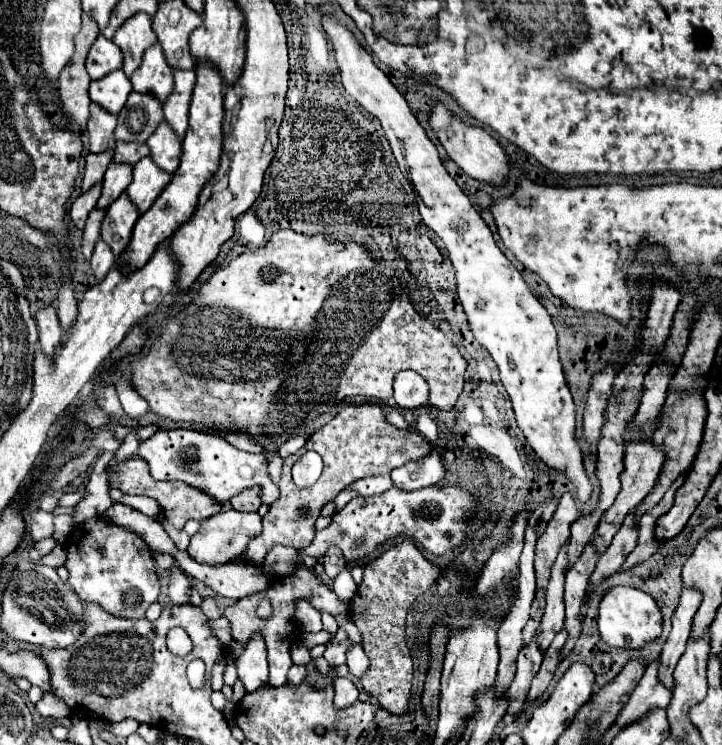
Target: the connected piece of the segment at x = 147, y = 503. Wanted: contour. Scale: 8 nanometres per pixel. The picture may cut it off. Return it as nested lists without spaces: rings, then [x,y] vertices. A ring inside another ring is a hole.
[[[125,495],[125,497],[121,499],[121,503],[133,507],[133,509],[139,509],[141,513],[145,513],[145,515],[149,515],[149,517],[155,517],[155,519],[161,517],[161,507],[159,507],[159,503],[157,503],[155,499],[151,499],[151,497],[131,497],[131,495]]]

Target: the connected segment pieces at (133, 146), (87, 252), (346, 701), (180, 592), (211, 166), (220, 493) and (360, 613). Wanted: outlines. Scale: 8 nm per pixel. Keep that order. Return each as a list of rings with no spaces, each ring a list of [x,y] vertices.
[[[117,143],[113,163],[135,165],[145,155],[149,155],[149,147],[145,143]]]
[[[93,209],[89,213],[89,219],[87,219],[87,225],[83,229],[83,239],[81,239],[81,253],[83,257],[89,261],[91,259],[91,253],[93,253],[93,247],[99,239],[99,227],[101,227],[101,219],[103,219],[105,211],[101,209]]]
[[[337,677],[333,681],[333,687],[335,687],[335,707],[337,709],[343,709],[351,703],[357,701],[357,695],[359,695],[359,689],[355,687],[355,683],[347,677]]]
[[[173,569],[171,581],[169,581],[169,599],[175,605],[189,603],[189,593],[191,593],[191,585],[189,585],[187,575],[181,569]]]
[[[199,63],[197,67],[197,83],[193,89],[191,99],[191,113],[189,113],[189,129],[183,139],[183,155],[181,165],[173,173],[171,183],[163,189],[163,193],[157,197],[157,201],[151,205],[147,213],[139,217],[133,229],[133,237],[129,243],[129,249],[123,257],[119,257],[119,263],[127,263],[127,267],[141,267],[145,259],[151,257],[151,251],[163,239],[169,239],[173,231],[179,229],[179,223],[185,223],[193,211],[199,197],[199,191],[203,189],[203,183],[211,179],[215,173],[215,167],[219,165],[219,151],[221,151],[221,121],[223,121],[223,87],[221,87],[221,75],[207,63]]]
[[[185,427],[157,431],[153,437],[139,443],[137,455],[149,463],[153,479],[183,481],[195,489],[201,489],[221,505],[255,485],[261,487],[262,503],[270,506],[279,499],[279,487],[271,483],[271,479],[267,479],[267,469],[265,469],[267,457],[261,453],[241,451],[233,447],[227,439],[213,433],[185,429]]]
[[[411,539],[395,543],[389,551],[365,565],[363,581],[351,599],[349,619],[357,625],[363,637],[363,649],[371,661],[369,669],[361,677],[361,684],[371,693],[383,709],[401,715],[407,709],[411,695],[413,661],[405,645],[405,615],[411,603],[437,581],[441,571],[423,557]]]

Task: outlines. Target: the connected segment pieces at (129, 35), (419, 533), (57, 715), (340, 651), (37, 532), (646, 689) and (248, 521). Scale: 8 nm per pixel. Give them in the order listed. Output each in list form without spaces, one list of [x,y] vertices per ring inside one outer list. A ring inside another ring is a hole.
[[[133,15],[113,35],[113,43],[123,53],[123,73],[129,77],[141,65],[145,49],[157,43],[155,33],[151,31],[151,19],[147,15]]]
[[[391,487],[383,495],[377,495],[375,499],[353,497],[343,507],[343,511],[333,517],[333,523],[327,529],[317,531],[313,543],[301,549],[301,553],[321,557],[325,555],[329,545],[337,545],[343,551],[345,561],[353,563],[369,555],[379,543],[403,533],[405,537],[417,539],[417,543],[421,543],[429,553],[443,555],[461,545],[467,529],[465,521],[473,515],[475,509],[477,509],[475,499],[467,491],[455,487],[445,489],[427,487],[419,491],[399,491]]]
[[[45,693],[43,699],[35,705],[35,709],[39,711],[41,717],[47,717],[47,719],[63,719],[63,717],[69,717],[71,713],[69,707],[53,693]]]
[[[345,641],[345,643],[341,643],[341,645],[333,645],[333,643],[329,643],[329,645],[327,645],[327,649],[325,649],[323,657],[327,659],[327,663],[329,663],[329,665],[337,667],[337,665],[343,665],[343,663],[345,663],[347,643],[349,643],[349,641]]]
[[[33,511],[31,513],[31,539],[39,541],[45,537],[51,537],[53,533],[53,515],[47,511]]]
[[[659,659],[647,665],[643,679],[639,681],[637,689],[631,693],[627,705],[619,713],[617,723],[625,723],[627,719],[639,719],[639,715],[647,715],[651,707],[667,709],[667,705],[671,703],[671,691],[659,681],[657,671],[659,671]]]
[[[227,509],[227,511],[221,511],[213,517],[201,521],[199,531],[191,537],[187,553],[199,563],[209,563],[209,565],[227,563],[227,561],[243,555],[251,537],[257,537],[261,533],[261,529],[263,527],[261,527],[259,513],[241,513],[241,511],[235,511],[235,509]]]

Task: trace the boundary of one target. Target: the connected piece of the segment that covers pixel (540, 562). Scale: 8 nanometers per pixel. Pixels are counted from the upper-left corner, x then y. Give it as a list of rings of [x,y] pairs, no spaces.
[[[565,493],[561,497],[561,503],[553,515],[553,519],[549,521],[545,533],[537,539],[537,547],[535,547],[535,573],[537,573],[537,595],[535,601],[531,605],[531,617],[527,621],[525,627],[525,643],[531,641],[533,633],[537,631],[539,623],[541,623],[541,615],[543,615],[543,607],[545,607],[545,589],[551,577],[551,567],[557,559],[557,553],[561,549],[561,545],[569,539],[571,533],[571,525],[573,521],[577,521],[583,513],[577,509],[577,503],[573,501],[571,493]]]

